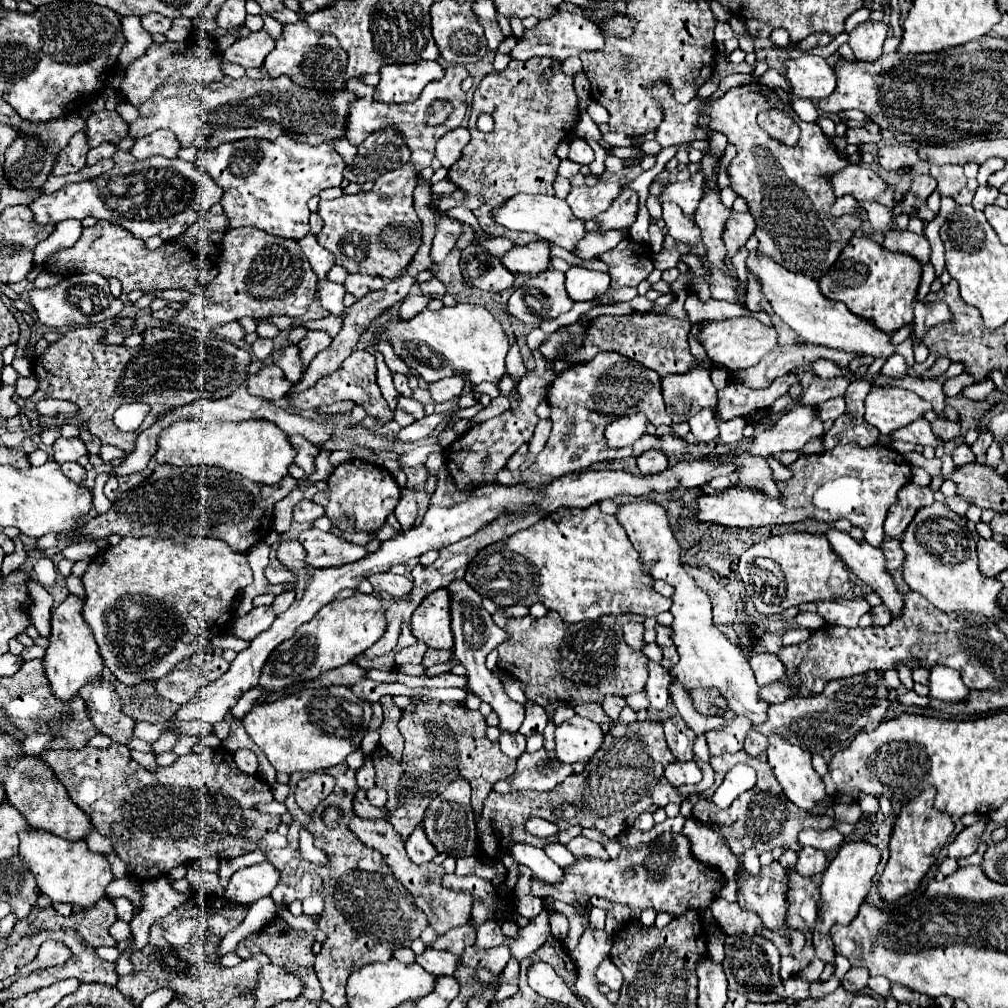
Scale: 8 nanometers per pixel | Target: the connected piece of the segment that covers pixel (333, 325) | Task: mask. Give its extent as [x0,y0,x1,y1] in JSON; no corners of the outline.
[302,315,343,337]

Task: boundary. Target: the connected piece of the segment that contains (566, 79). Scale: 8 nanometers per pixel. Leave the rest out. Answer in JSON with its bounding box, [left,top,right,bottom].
[447,57,579,245]

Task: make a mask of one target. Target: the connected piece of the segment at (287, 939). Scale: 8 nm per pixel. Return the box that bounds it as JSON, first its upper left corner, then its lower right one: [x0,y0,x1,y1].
[235,917,323,1001]

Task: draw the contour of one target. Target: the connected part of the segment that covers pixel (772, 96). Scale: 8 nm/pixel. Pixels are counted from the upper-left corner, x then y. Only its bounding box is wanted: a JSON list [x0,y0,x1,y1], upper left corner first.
[655,83,863,281]

